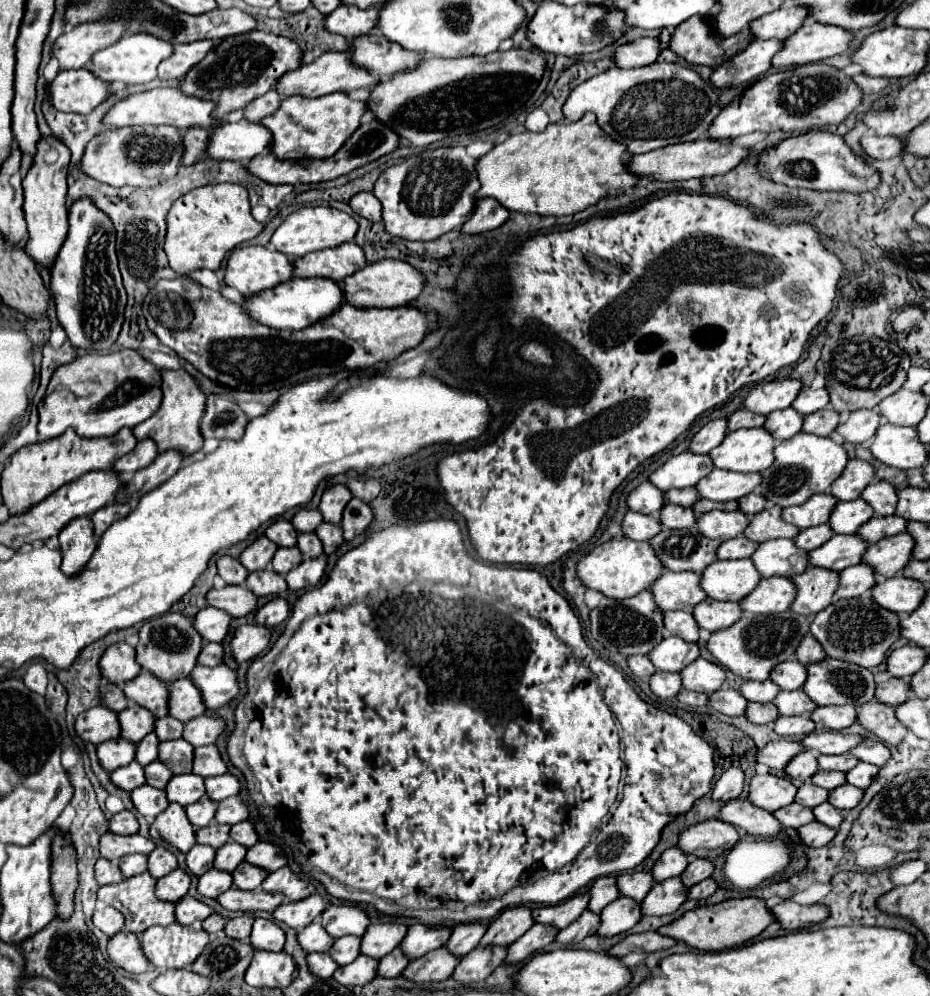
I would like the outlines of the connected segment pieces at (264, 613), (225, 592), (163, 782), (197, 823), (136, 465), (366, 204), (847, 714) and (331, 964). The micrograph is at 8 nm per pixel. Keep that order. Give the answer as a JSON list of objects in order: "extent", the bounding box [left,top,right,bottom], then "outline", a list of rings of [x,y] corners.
[{"extent":[254,597,290,627],"outline":[[[276,597],[276,599],[268,601],[264,607],[258,609],[254,619],[256,619],[256,625],[264,625],[264,627],[268,625],[268,627],[274,627],[274,625],[282,623],[282,621],[288,617],[288,611],[290,611],[288,601],[282,599],[282,597]]]},{"extent":[206,585,256,617],"outline":[[[226,585],[224,589],[210,589],[206,593],[206,603],[222,609],[230,617],[244,617],[256,609],[256,595],[242,585]]]},{"extent":[144,761,172,789],"outline":[[[152,761],[148,767],[144,767],[144,773],[146,783],[156,789],[164,789],[172,777],[172,771],[168,771],[168,767],[164,767],[160,761]]]},{"extent":[186,797,216,829],"outline":[[[208,797],[200,799],[200,803],[194,803],[194,805],[186,807],[188,821],[194,825],[194,829],[200,829],[200,827],[212,823],[214,813],[216,813],[216,803],[212,803]]]},{"extent":[114,439,158,475],"outline":[[[142,439],[142,441],[138,441],[138,445],[128,455],[124,455],[122,459],[116,461],[114,471],[120,473],[120,475],[130,473],[130,471],[136,473],[138,469],[148,467],[156,457],[158,457],[156,443],[152,439]]]},{"extent":[350,193,382,223],"outline":[[[356,193],[350,199],[350,207],[354,209],[354,213],[358,213],[360,217],[372,223],[382,221],[382,203],[376,199],[374,193]]]},{"extent":[810,705,856,731],"outline":[[[852,705],[848,707],[816,707],[810,713],[812,721],[816,725],[822,725],[824,729],[830,731],[842,731],[856,723],[856,709]]]},{"extent":[306,953,338,979],"outline":[[[308,953],[306,961],[308,961],[310,973],[320,979],[332,977],[332,971],[336,971],[336,967],[338,967],[338,963],[328,953]]]}]

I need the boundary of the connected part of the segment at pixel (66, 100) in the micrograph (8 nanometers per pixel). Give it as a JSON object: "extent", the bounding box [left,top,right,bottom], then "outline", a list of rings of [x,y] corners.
{"extent":[50,69,114,113],"outline":[[[70,69],[60,71],[58,77],[50,83],[52,105],[58,111],[72,113],[90,113],[102,101],[114,95],[114,89],[108,81],[102,81],[88,69]]]}

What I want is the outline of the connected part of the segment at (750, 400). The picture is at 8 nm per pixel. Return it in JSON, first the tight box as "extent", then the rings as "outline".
{"extent":[744,379,802,415],"outline":[[[774,379],[768,383],[760,383],[748,391],[744,399],[744,409],[758,415],[768,415],[776,409],[786,409],[800,393],[800,387],[802,383],[796,379]]]}

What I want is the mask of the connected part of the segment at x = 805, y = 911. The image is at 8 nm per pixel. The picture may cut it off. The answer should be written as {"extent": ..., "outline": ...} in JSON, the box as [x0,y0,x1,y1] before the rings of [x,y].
{"extent":[772,899,830,931],"outline":[[[788,899],[788,901],[782,901],[780,905],[776,905],[772,909],[772,913],[784,925],[784,929],[798,931],[798,929],[806,929],[806,927],[812,927],[812,925],[818,925],[818,923],[826,921],[830,911],[822,903],[798,905],[792,899]]]}

